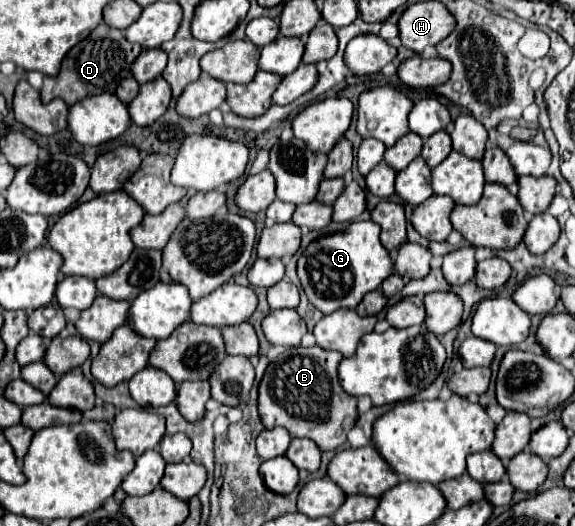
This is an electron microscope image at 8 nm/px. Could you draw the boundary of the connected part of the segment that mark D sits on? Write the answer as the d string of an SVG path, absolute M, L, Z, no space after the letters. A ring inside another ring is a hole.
M101 23L87 39L77 43L65 55L59 75L45 77L43 89L41 89L41 99L43 99L43 103L49 103L59 97L71 107L89 95L115 93L119 83L131 75L131 67L133 67L135 59L139 57L139 53L141 53L141 45L129 43L121 31Z

